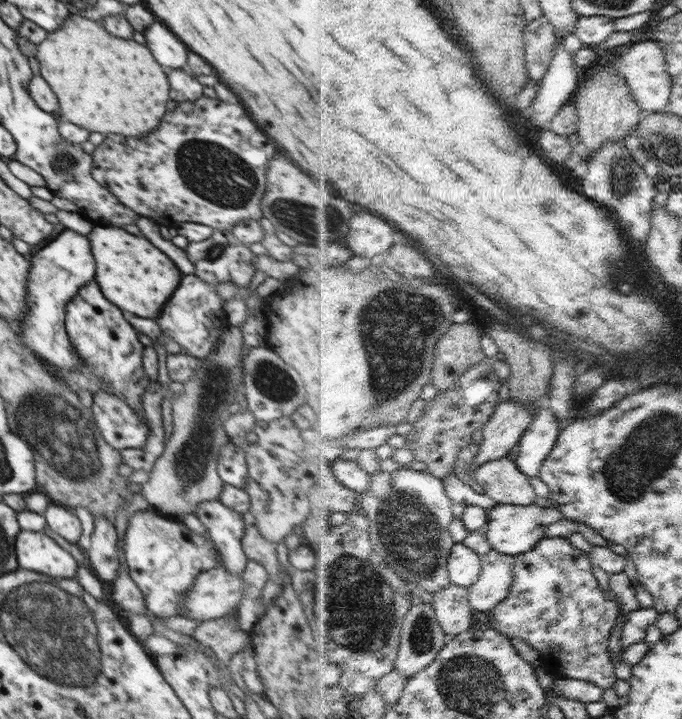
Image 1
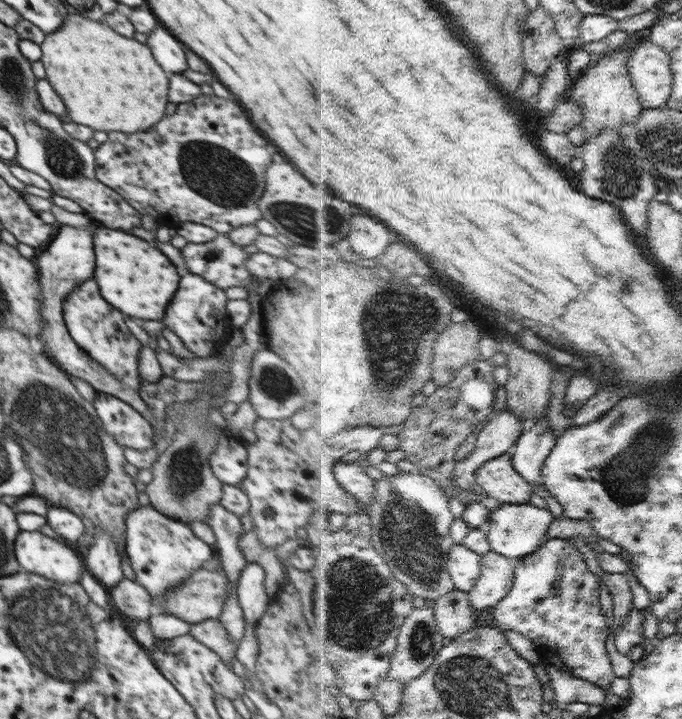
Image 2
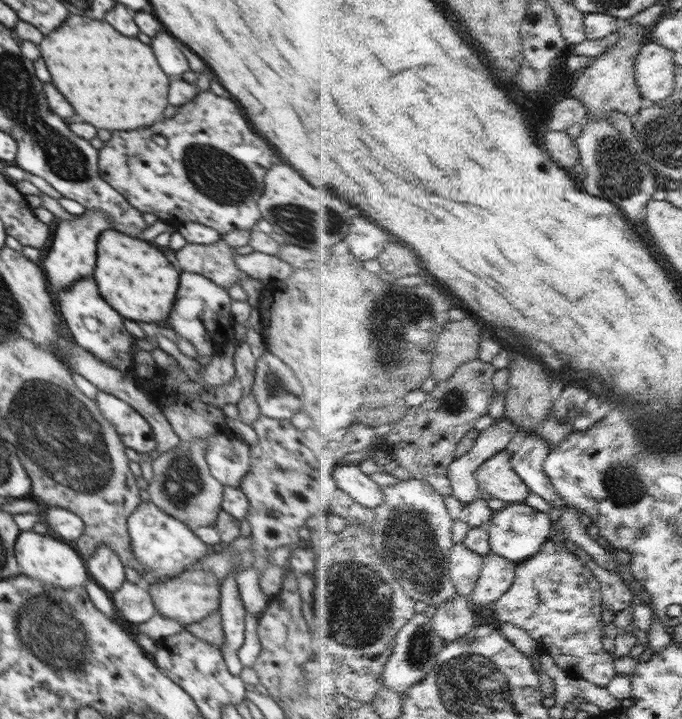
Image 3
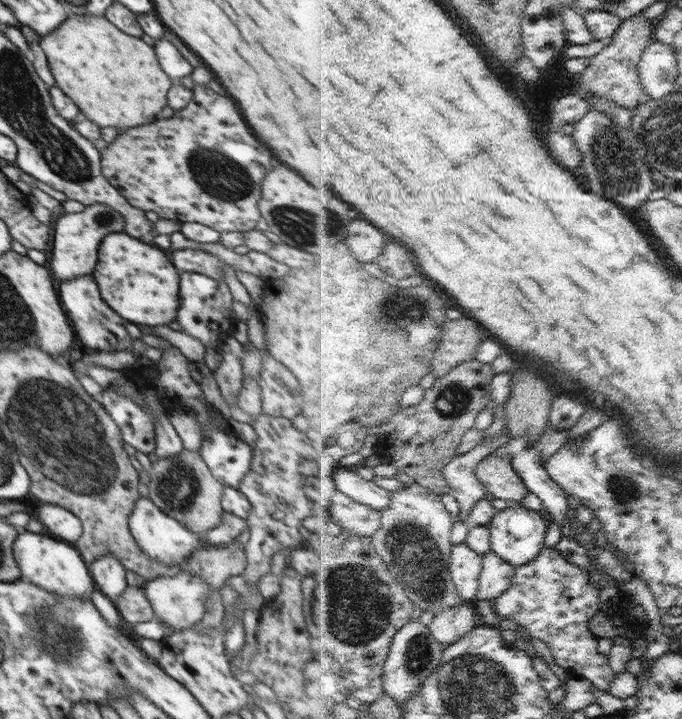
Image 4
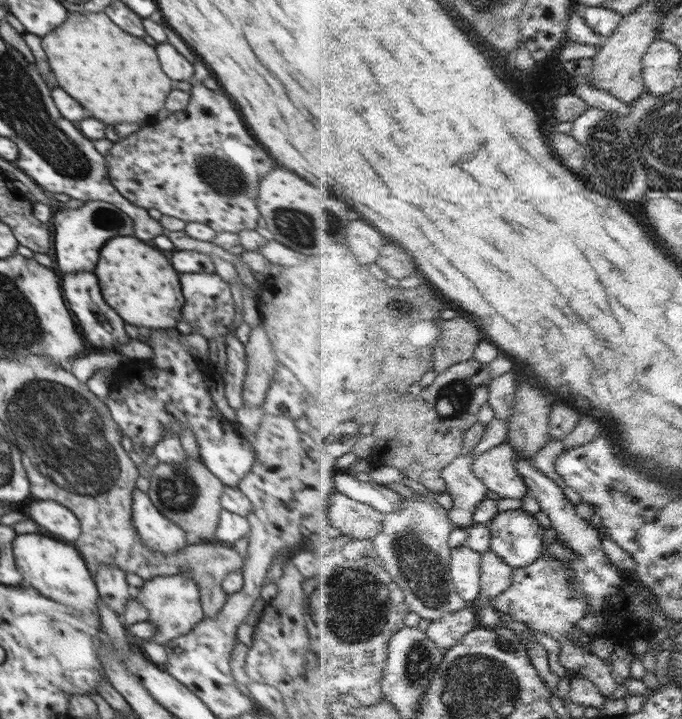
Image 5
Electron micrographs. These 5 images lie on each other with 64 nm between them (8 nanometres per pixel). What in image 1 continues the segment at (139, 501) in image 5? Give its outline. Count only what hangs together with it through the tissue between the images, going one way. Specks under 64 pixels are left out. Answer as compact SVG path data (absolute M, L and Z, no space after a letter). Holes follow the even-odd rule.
M151 507L129 516L123 549L129 575L144 593L147 610L157 618L180 616L181 600L196 576L221 565L219 551L212 540L189 529L179 519L164 516Z

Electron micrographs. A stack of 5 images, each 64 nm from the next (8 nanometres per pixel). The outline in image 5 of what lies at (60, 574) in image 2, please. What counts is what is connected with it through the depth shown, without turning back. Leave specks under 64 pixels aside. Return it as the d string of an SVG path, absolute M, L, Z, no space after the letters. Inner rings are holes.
M20 534L12 542L15 565L23 580L35 588L42 596L47 596L60 604L69 606L76 613L96 613L98 615L99 598L95 577L78 549L70 542L56 542L42 534Z

